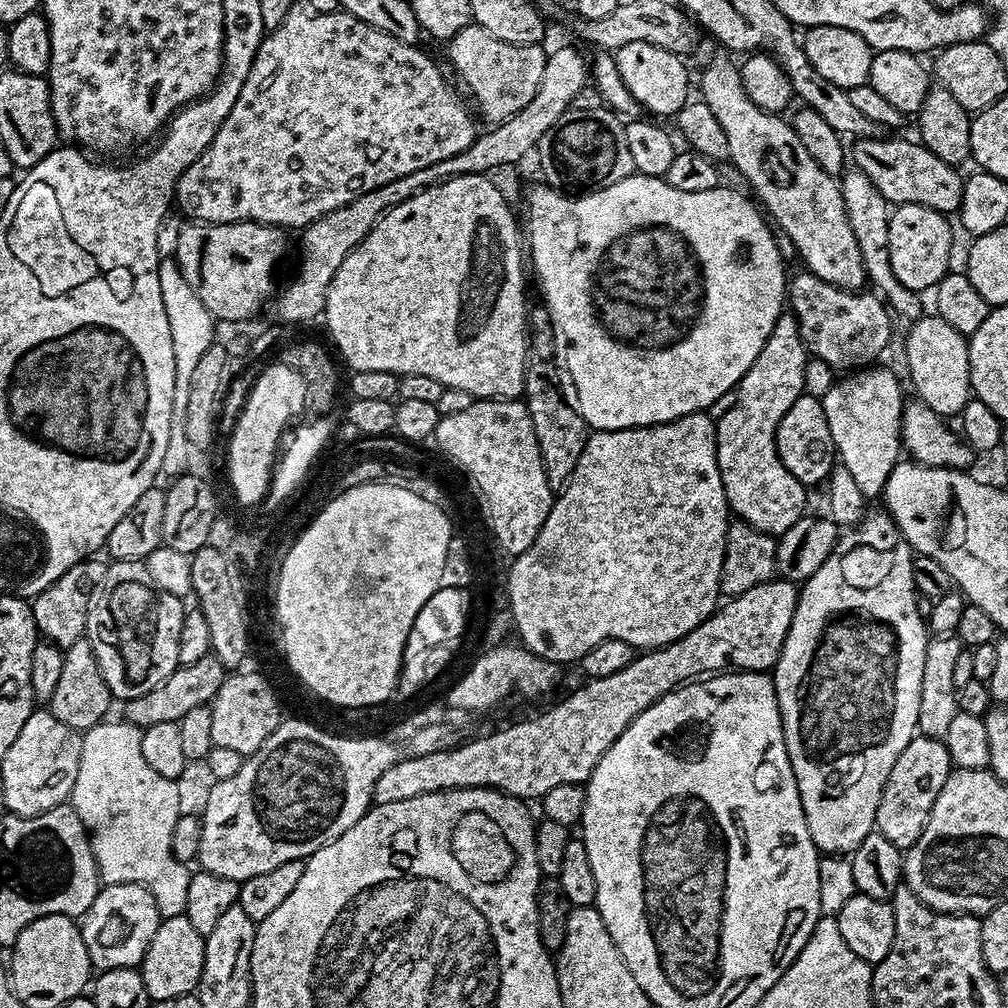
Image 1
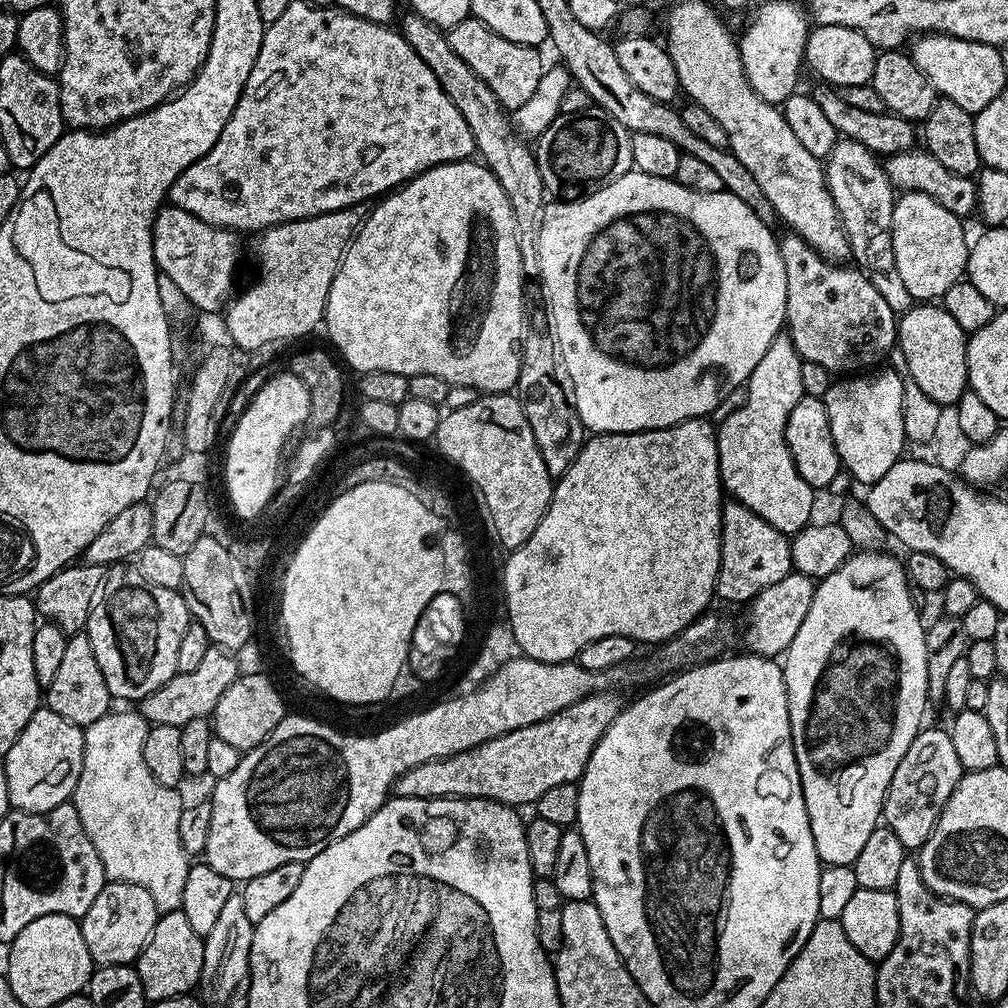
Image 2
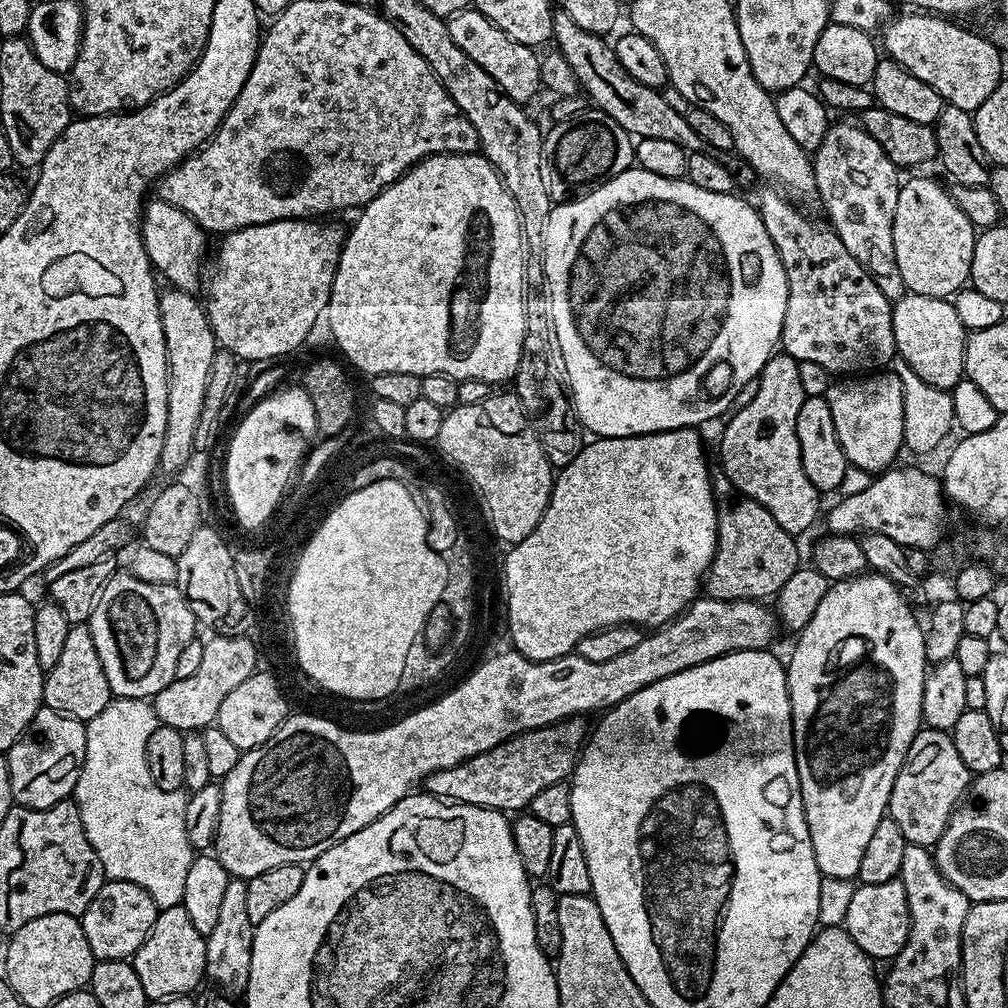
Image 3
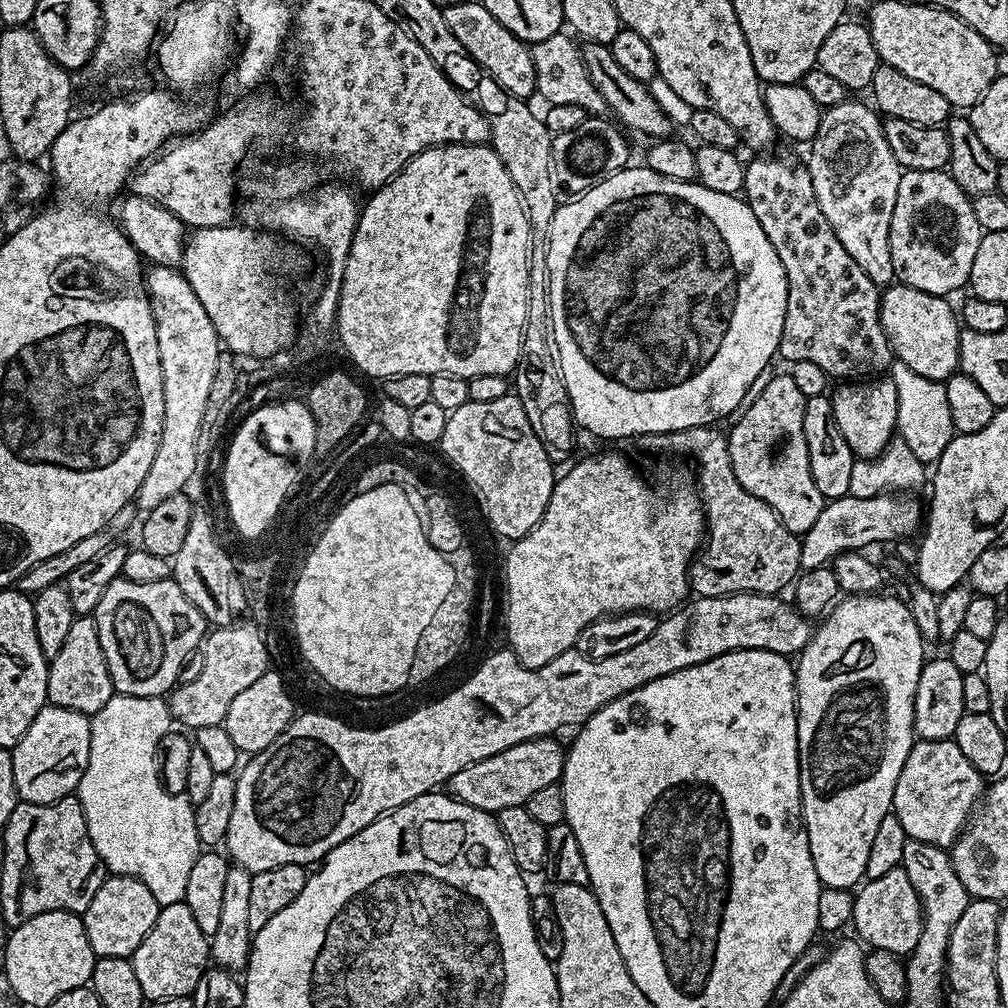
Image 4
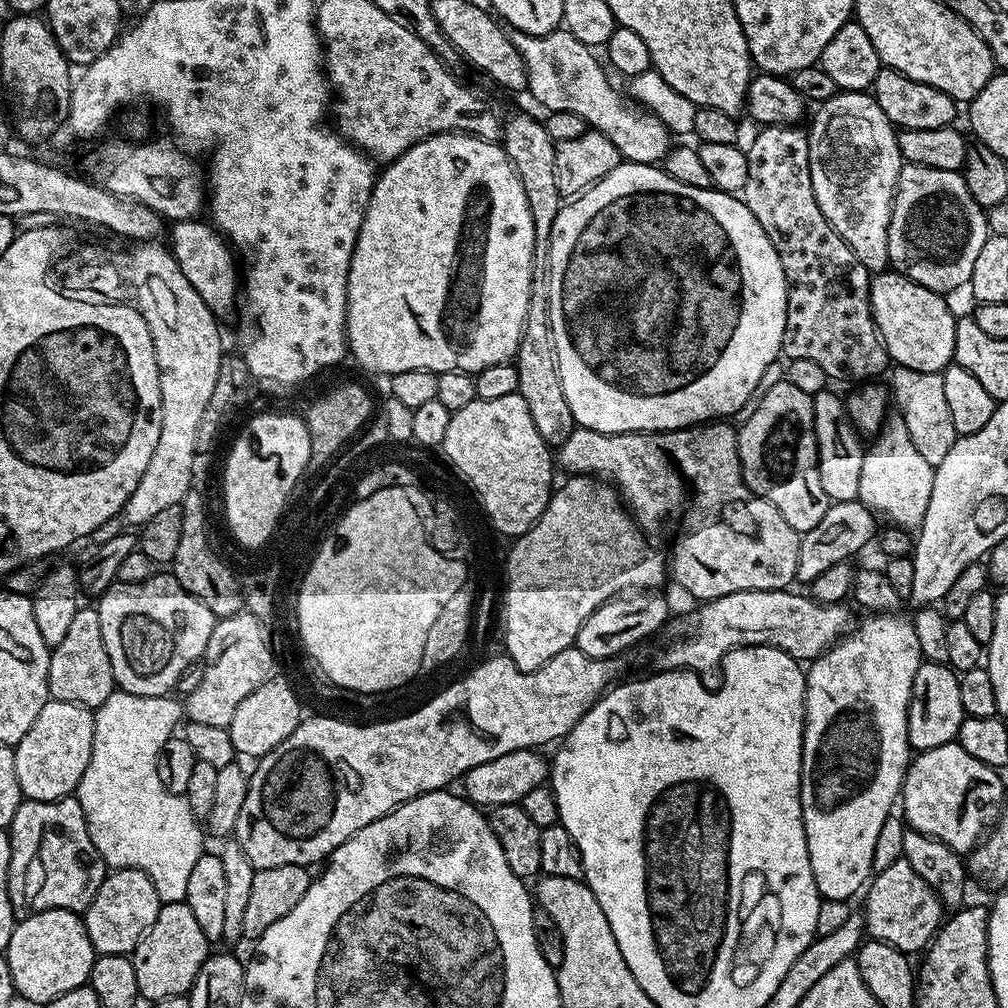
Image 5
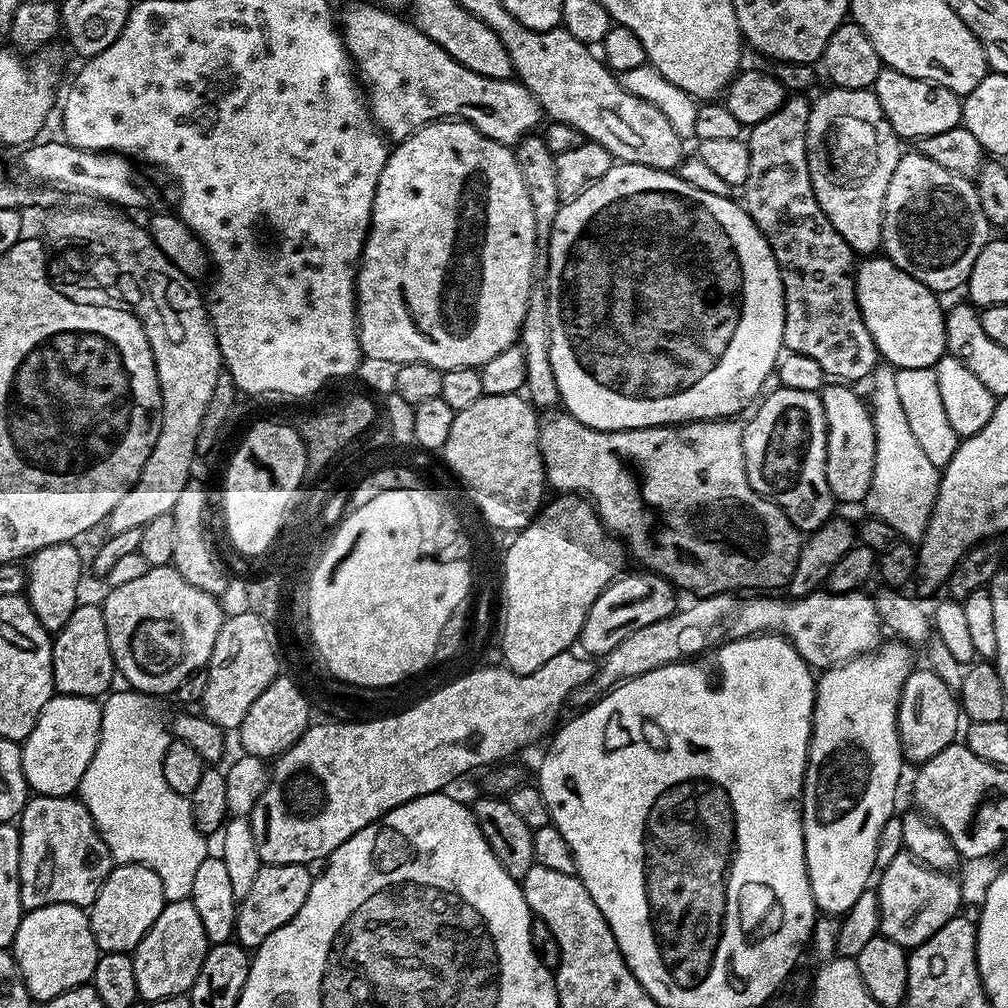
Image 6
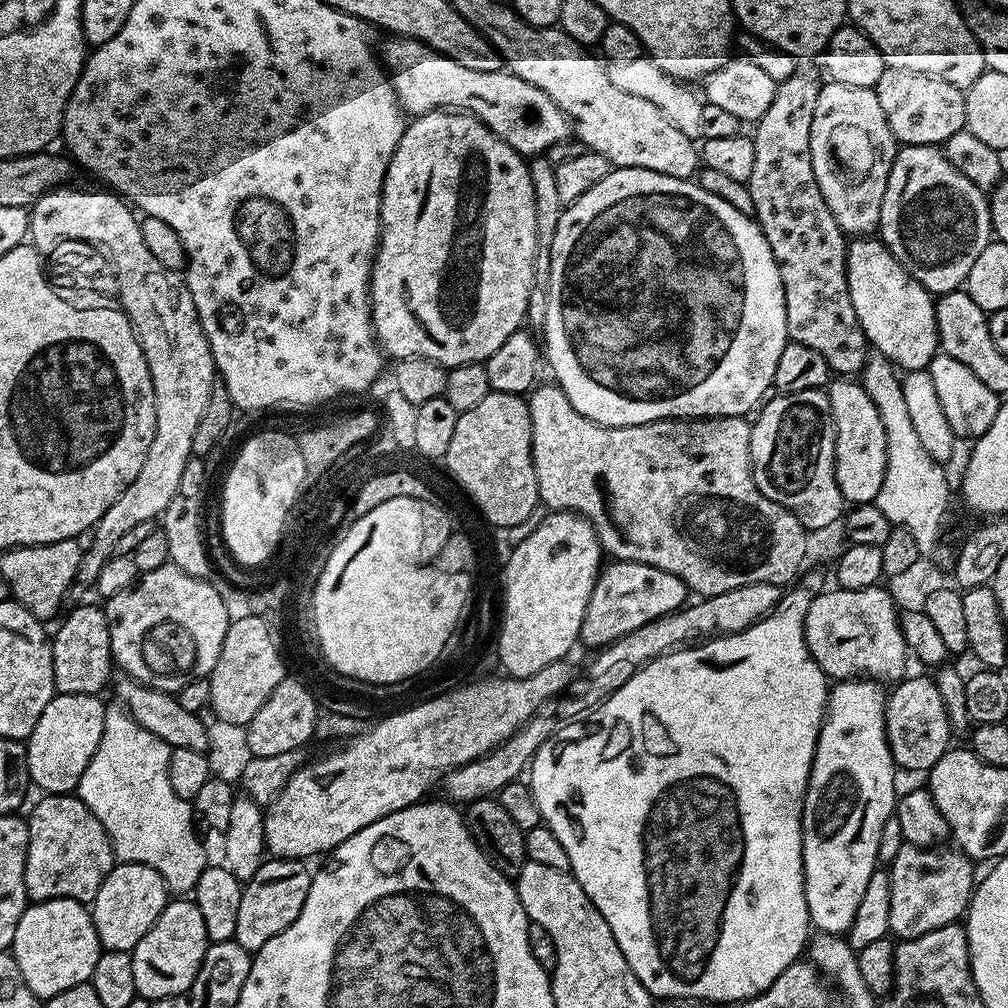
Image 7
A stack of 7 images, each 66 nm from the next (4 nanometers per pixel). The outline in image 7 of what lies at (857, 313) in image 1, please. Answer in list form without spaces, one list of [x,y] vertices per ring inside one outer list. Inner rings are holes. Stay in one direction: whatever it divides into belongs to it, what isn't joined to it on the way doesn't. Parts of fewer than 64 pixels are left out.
[[[804,66],[797,67],[796,72],[786,78],[786,82],[776,86],[774,102],[770,102],[766,114],[762,114],[762,118],[754,124],[754,171],[750,173],[747,186],[750,198],[754,198],[754,219],[759,224],[766,242],[770,242],[770,250],[782,278],[789,341],[810,346],[810,350],[826,358],[833,373],[852,378],[862,372],[870,345],[858,322],[858,314],[854,314],[854,302],[850,302],[849,241],[838,222],[834,222],[834,214],[830,214],[830,206],[826,206],[822,190],[818,190],[818,178],[814,178],[814,162],[810,162],[810,122],[814,122],[814,106],[818,103],[822,83],[821,73],[817,72]]]

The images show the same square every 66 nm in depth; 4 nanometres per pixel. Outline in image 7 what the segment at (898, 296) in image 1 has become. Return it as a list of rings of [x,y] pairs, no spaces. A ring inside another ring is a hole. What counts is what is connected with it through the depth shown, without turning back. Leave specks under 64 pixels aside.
[[[821,83],[818,103],[814,106],[814,122],[810,122],[810,162],[814,162],[814,178],[818,178],[818,190],[822,190],[822,198],[826,198],[826,206],[830,206],[830,214],[834,214],[834,222],[838,222],[849,237],[864,238],[879,229],[882,198],[897,151],[898,141],[886,122],[886,114],[882,114],[875,88]]]

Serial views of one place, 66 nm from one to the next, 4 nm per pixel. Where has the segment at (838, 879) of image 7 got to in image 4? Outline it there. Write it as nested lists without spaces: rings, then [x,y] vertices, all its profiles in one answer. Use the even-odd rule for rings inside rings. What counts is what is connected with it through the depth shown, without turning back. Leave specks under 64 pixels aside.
[[[893,594],[884,595],[845,595],[819,621],[820,628],[818,624],[813,631],[812,639],[798,654],[798,659],[794,664],[796,669],[798,758],[800,759],[800,806],[804,818],[804,829],[810,842],[810,854],[814,858],[814,870],[818,874],[821,885],[825,888],[852,890],[865,879],[866,858],[870,858],[870,842],[874,842],[874,834],[878,831],[882,818],[886,818],[892,812],[894,786],[898,786],[898,774],[902,774],[902,766],[906,766],[906,758],[914,743],[915,691],[918,690],[920,671],[923,670],[926,663],[926,655],[924,656],[926,641],[920,637],[920,631],[914,622],[914,615],[911,614],[909,605],[899,601]]]

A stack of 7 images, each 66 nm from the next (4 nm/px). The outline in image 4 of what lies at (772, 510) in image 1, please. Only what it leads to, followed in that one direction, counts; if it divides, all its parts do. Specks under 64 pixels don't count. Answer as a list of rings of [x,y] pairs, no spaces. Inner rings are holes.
[[[790,374],[774,377],[754,396],[751,397],[752,405],[750,400],[747,407],[735,417],[737,420],[732,432],[727,433],[734,478],[738,478],[740,485],[754,494],[754,498],[766,502],[766,506],[778,514],[786,530],[803,534],[814,526],[826,503],[818,486],[814,486],[814,474],[810,474],[806,434],[802,430],[806,397],[802,390],[798,390]]]

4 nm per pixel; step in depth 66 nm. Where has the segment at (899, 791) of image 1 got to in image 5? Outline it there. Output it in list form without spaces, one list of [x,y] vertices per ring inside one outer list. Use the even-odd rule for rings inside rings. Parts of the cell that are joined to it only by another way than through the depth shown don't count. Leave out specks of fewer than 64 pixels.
[[[959,742],[917,751],[904,776],[902,819],[911,831],[940,840],[955,852],[971,853],[1005,807],[1004,780],[1000,776],[997,769],[966,754]]]

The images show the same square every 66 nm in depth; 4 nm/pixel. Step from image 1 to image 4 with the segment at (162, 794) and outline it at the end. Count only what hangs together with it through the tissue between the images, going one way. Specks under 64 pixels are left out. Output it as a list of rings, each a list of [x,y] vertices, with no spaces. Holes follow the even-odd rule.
[[[114,694],[90,719],[90,758],[78,789],[90,842],[94,842],[94,850],[98,850],[100,861],[111,875],[138,878],[162,906],[179,904],[186,894],[186,878],[190,878],[190,869],[199,858],[202,845],[194,826],[196,809],[192,801],[185,795],[175,796],[166,791],[160,785],[160,771],[156,769],[158,742],[174,728],[168,701],[164,696]]]

